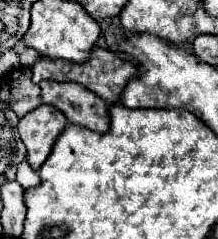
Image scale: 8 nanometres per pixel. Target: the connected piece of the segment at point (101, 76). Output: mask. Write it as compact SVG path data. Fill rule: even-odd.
M95 47L93 49L93 55L89 61L85 63L73 63L73 61L61 61L59 59L59 69L57 69L57 63L51 61L51 59L39 59L33 67L33 83L39 83L43 79L55 79L55 81L73 81L73 83L79 83L83 85L85 89L97 93L101 99L105 99L109 105L111 103L117 103L119 101L119 95L123 91L123 87L129 83L129 79L137 77L137 67L131 63L131 61L125 61L125 59L119 59L113 51L109 49L101 49L101 47Z

